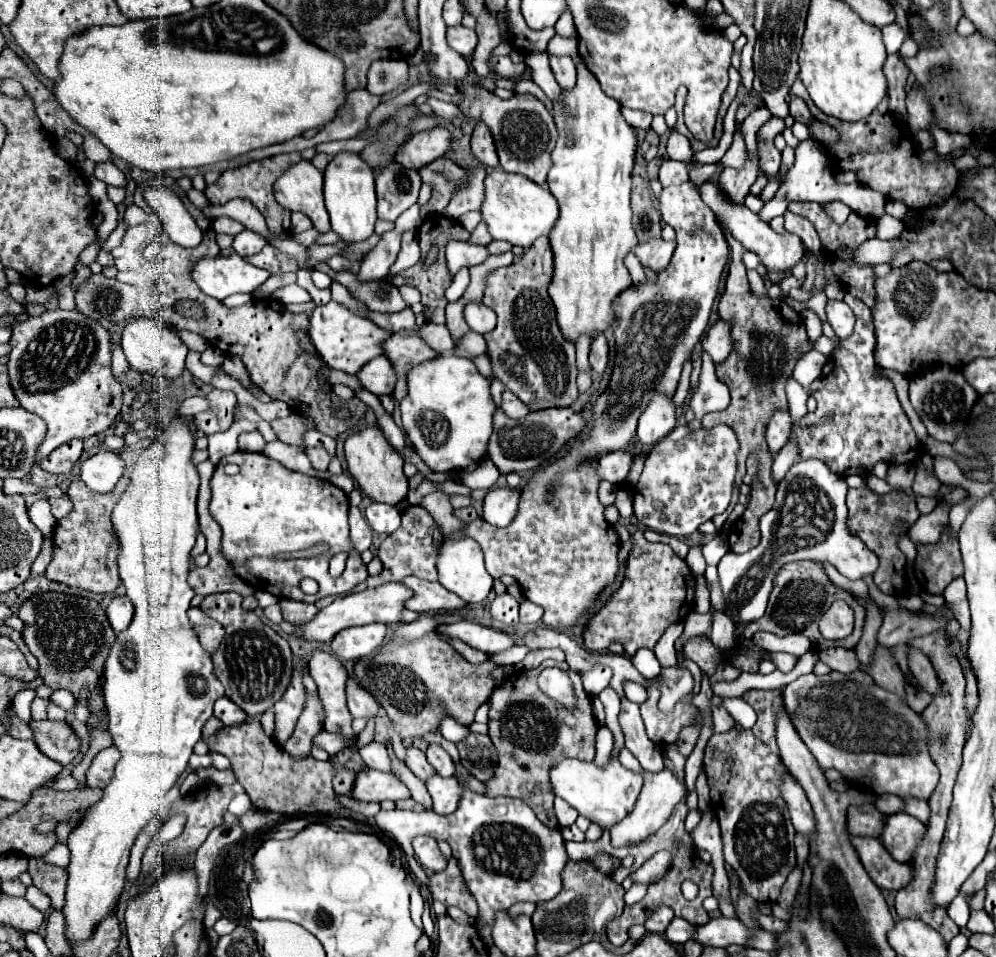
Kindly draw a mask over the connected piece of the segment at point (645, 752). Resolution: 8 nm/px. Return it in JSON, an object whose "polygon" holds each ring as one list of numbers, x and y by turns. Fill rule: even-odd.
{"polygon":[[622,697,622,709,620,709,620,727,626,739,626,749,640,761,640,765,646,771,660,771,664,769,662,751,656,743,652,743,646,737,644,723,640,717,640,709,636,703,630,703,626,697]]}

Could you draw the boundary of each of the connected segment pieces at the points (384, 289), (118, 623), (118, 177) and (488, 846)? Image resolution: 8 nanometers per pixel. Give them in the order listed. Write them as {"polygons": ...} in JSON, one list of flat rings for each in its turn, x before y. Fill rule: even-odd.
{"polygons":[[[338,273,336,281,342,283,350,295,362,303,366,303,366,307,370,311,376,313,396,313,402,311,406,307,406,303,402,301,398,287,386,283,386,281,360,281,356,279,354,273]],[[114,597,110,605,106,607,108,621,116,633,128,629,128,623,132,623,132,603,128,597]],[[98,163,96,169,94,169,94,177,104,181,106,185,120,185,124,187,126,185,126,177,124,173,114,165,114,163]],[[454,763,456,765,456,775,462,779,462,797,460,797,460,805,452,815,434,815,432,811,402,811,402,809,394,809,394,811,380,811,376,815,376,825,378,829,392,837,406,856,415,856,412,850,412,839,416,835,430,835,434,839,444,839,450,843,454,857,458,859,458,865,464,873,466,885,470,889,470,893,476,897,478,907,480,907,480,923,476,923,476,927,482,925,492,925,494,913,500,909,508,909,518,901,532,901,532,903,542,903,548,901,552,897,556,897,562,889,562,871,566,867,568,853,566,853,566,845,564,839,560,835,558,829,550,829,544,823,538,821,538,817,534,815,534,811,520,799,498,796,484,797,474,793,468,787,468,779,470,773,464,769,462,763]]]}

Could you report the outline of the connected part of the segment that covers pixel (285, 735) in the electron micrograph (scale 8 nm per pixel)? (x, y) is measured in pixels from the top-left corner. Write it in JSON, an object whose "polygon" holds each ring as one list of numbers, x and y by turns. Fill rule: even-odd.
{"polygon":[[294,671,290,687,282,695,282,699,274,703,274,713,276,713,274,741,280,747,290,739,290,735,292,735,294,727,296,727,296,721,298,721,298,717,302,713,302,707,304,707,304,685,300,681,300,673]]}

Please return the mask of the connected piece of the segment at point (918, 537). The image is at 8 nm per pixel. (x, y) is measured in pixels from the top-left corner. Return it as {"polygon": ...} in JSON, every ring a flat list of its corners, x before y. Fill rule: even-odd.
{"polygon":[[938,503,930,515,922,515,908,531,912,543,916,545,936,543,948,525,948,513,950,513,950,505]]}

